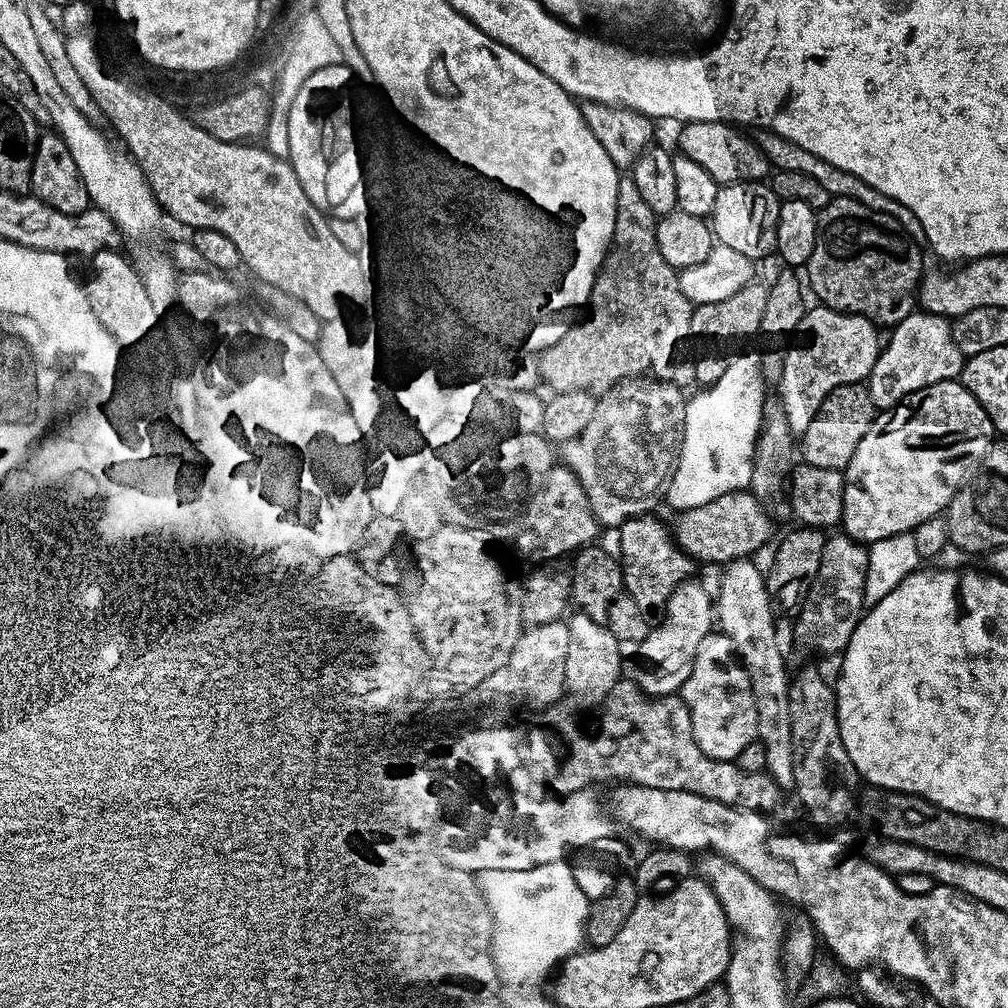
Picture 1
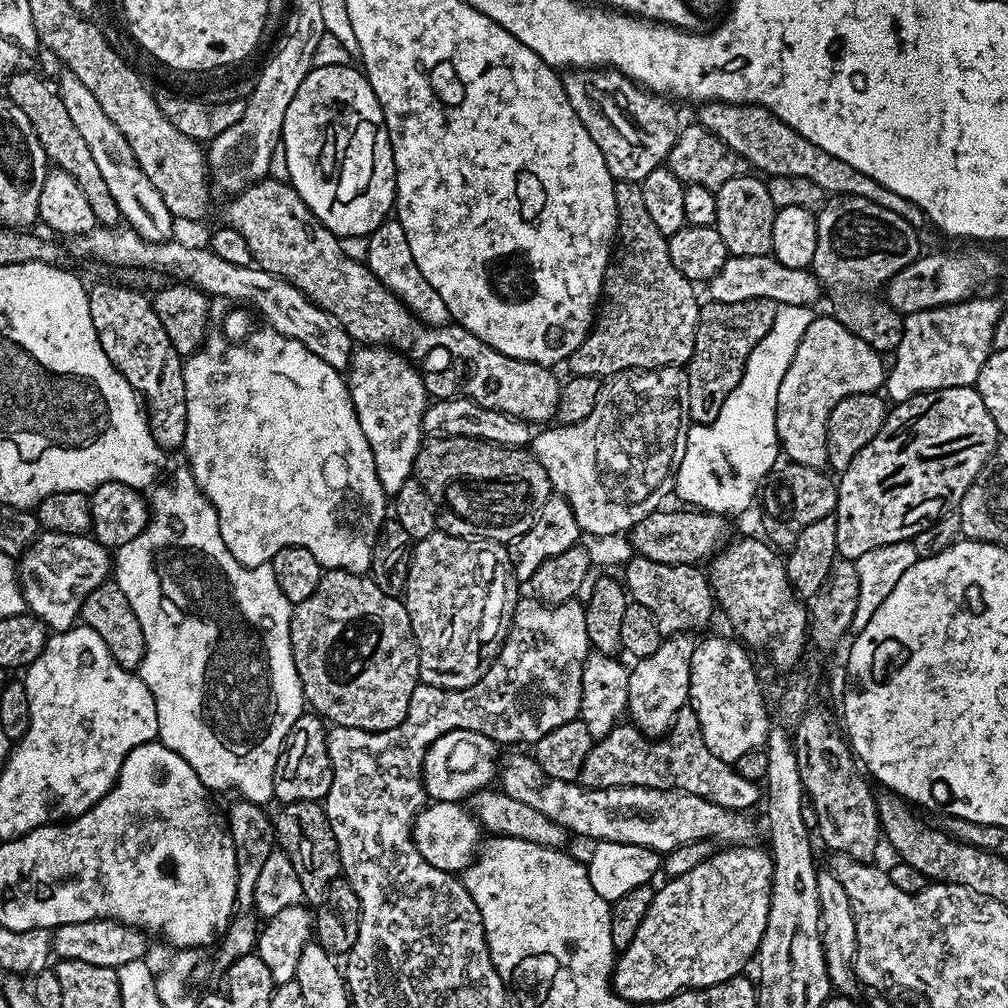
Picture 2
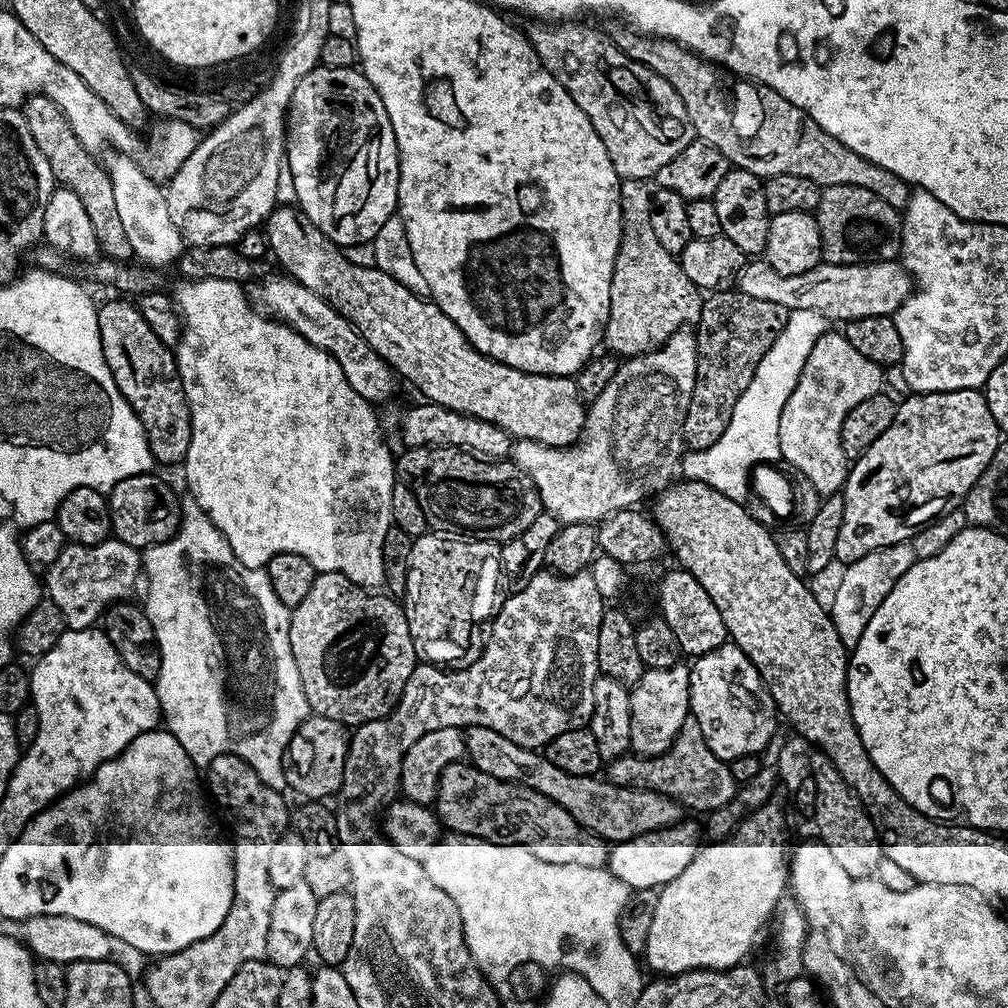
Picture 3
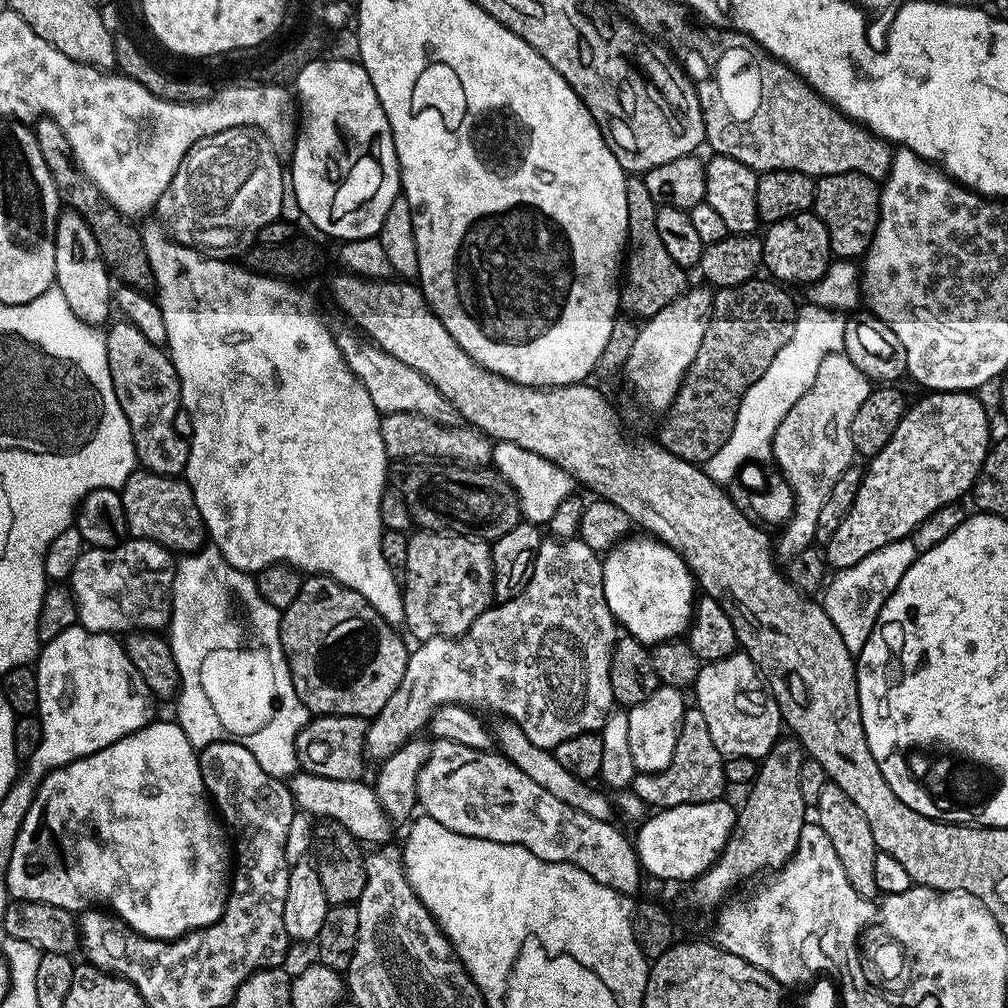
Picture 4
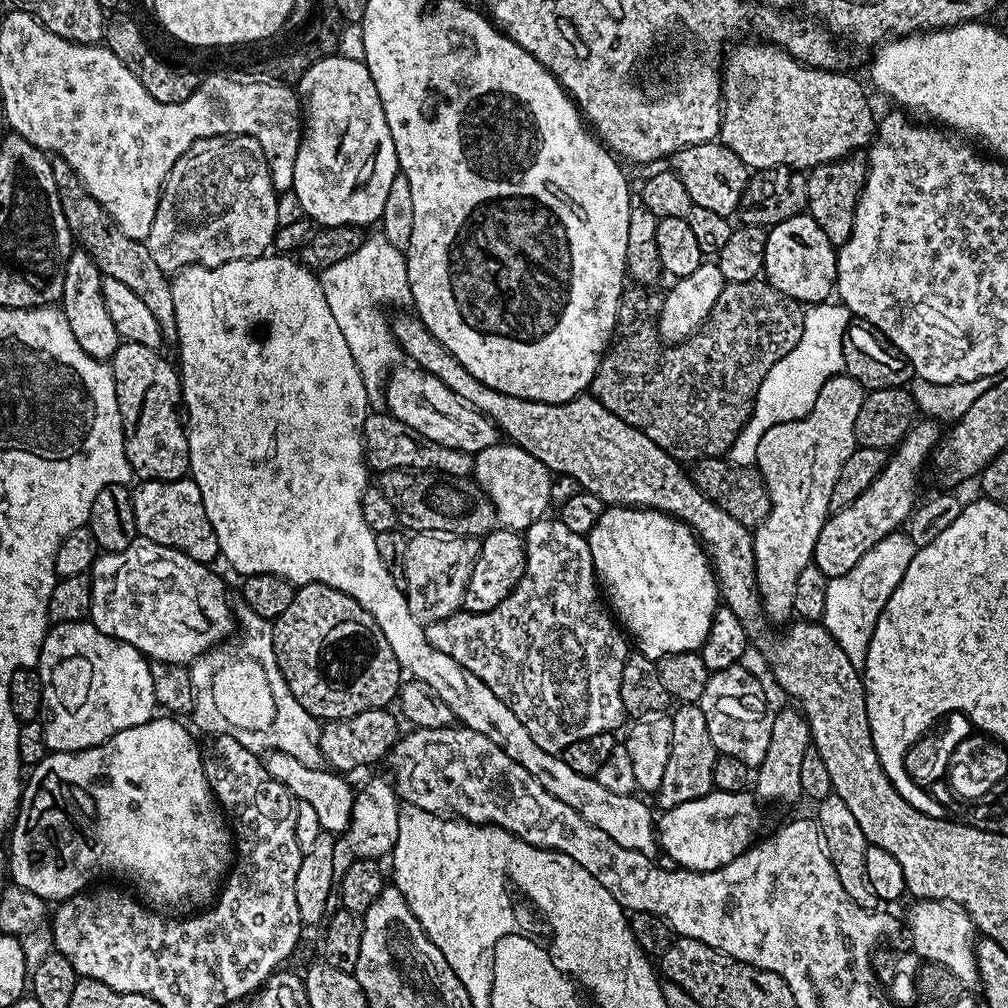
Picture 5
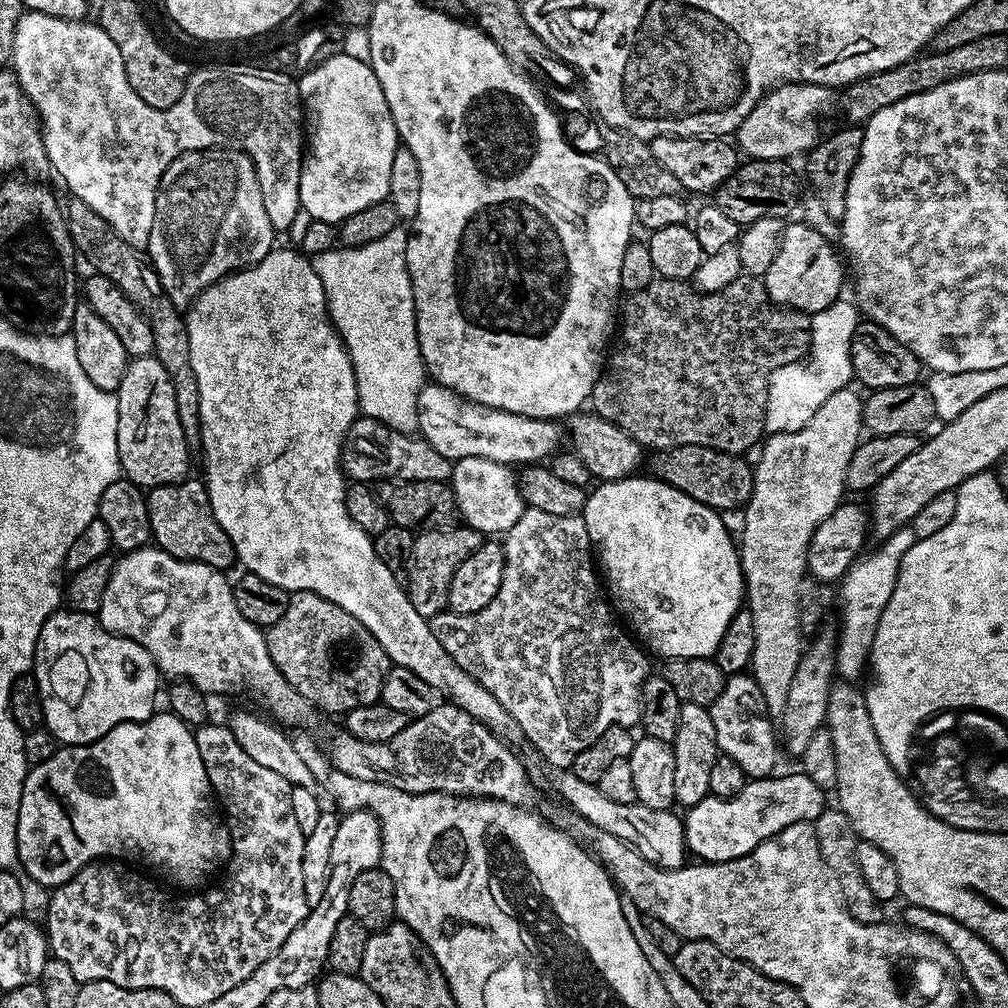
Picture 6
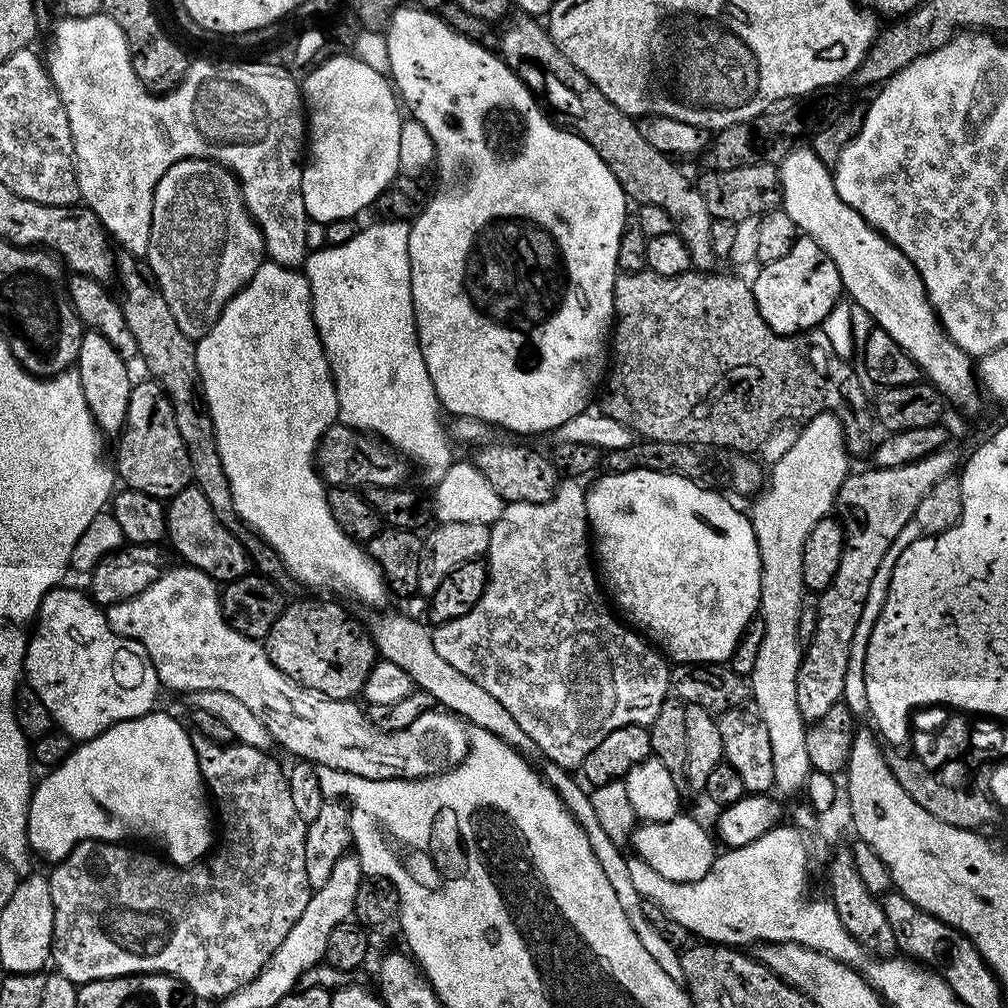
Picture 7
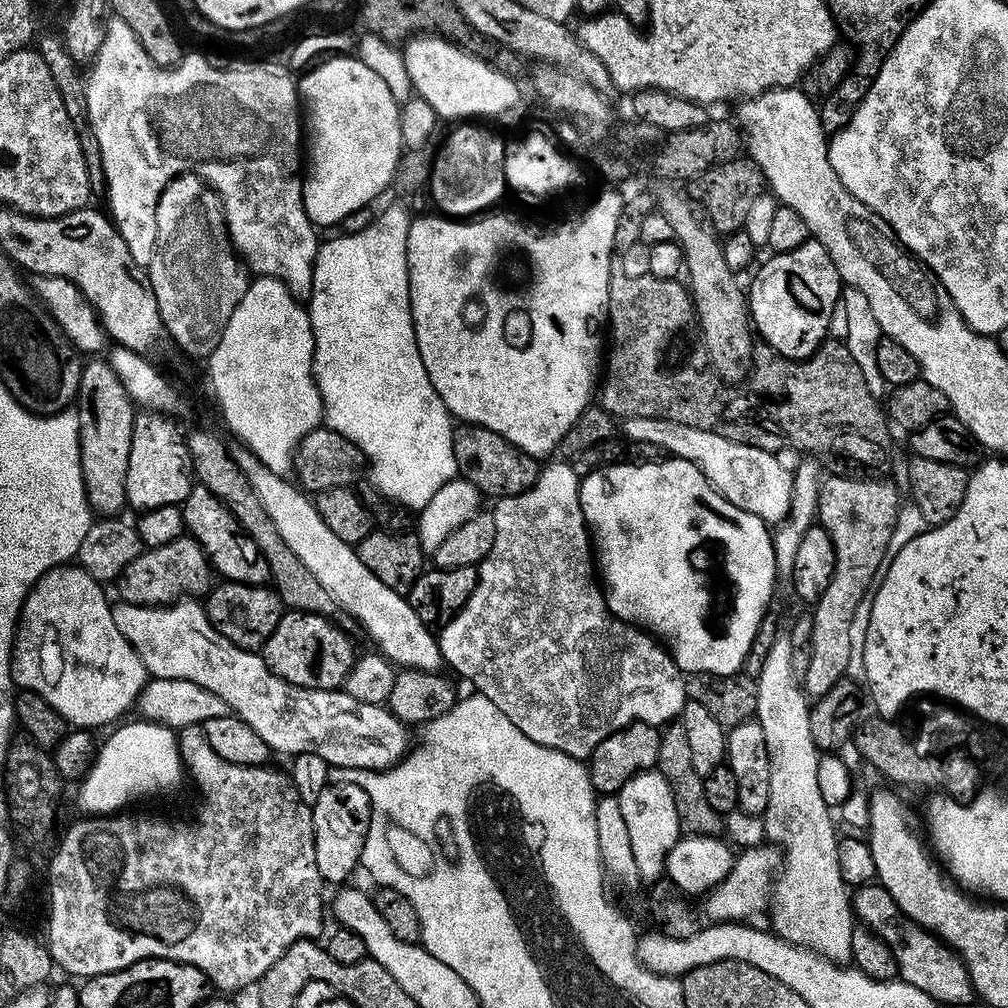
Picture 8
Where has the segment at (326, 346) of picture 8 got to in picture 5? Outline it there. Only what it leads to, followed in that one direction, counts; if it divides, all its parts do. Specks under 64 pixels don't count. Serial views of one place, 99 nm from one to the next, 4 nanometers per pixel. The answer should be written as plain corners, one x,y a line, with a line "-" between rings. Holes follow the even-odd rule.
383,234
375,235
369,235
364,245
350,254
350,258
342,258
342,262
334,262
334,266
319,273
322,294
326,294
330,314
334,314
334,322
338,322
342,329
350,354
354,354
354,362
372,402
381,399
390,369
402,360
400,343
392,332
390,316
380,308
388,308
391,304
407,305
412,299
405,253
396,246
390,246

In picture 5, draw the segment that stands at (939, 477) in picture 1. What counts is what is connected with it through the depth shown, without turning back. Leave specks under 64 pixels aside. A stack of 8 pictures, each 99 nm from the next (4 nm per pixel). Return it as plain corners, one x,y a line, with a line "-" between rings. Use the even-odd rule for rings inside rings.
924,418
912,425
912,429
900,439
891,453
887,466
870,482
870,486
850,506
831,513
828,521
822,526
822,534
818,534
818,542
814,542
812,563
830,578
846,574
846,570
854,570
858,558
866,554
882,538
897,531
907,521
913,508
918,503
916,491
920,488
920,475
924,472
924,463
930,457
942,436
941,425
931,419

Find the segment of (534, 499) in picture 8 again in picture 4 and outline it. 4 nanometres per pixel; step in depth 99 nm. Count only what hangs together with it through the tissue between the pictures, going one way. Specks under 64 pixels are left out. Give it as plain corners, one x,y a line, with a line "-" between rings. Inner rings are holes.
578,538
541,539
532,571
528,573
528,583
514,599
485,608
459,638
435,636
419,641
417,648
411,649
398,689
368,725
365,753
376,762
383,762
399,748
398,740
388,730
387,720
397,720
401,737
408,738
419,733
416,731
422,730
435,709
443,704
481,704
484,708
493,708
522,729
530,743
549,750
555,750
558,742
566,742
566,738
574,738
574,734
599,732
614,708
610,662
617,639
618,625
610,614
610,606
606,606
606,594
602,590
601,557
-
548,672
568,672
568,676
556,677

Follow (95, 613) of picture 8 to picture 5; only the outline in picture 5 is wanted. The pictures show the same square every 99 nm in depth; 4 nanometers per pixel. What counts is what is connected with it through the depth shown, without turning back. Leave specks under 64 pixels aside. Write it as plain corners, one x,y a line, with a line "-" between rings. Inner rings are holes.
84,620
49,627
38,671
44,695
44,741
49,752
81,752
98,746
122,730
153,719
152,711
158,708
145,656

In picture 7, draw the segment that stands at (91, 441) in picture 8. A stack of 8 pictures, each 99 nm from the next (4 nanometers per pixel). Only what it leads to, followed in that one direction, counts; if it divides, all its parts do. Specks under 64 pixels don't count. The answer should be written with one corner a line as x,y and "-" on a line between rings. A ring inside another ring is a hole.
91,330
85,331
82,346
78,346
78,358
74,365
74,371
80,376
82,394
86,394
86,406
90,406
90,414
101,433
119,433
126,422
126,410
128,409
134,383
134,377
128,373
128,368
130,368
129,361
124,360
122,354
118,354
118,350
114,350
114,346
110,346
110,342
106,342
106,338
102,334

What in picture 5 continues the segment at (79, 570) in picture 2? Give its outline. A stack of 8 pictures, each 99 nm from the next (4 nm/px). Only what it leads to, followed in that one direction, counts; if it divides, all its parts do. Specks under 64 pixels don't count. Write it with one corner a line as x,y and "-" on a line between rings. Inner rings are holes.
143,538
126,546
126,550
97,555
90,569
90,623
102,634
134,646
149,661
191,665
203,652
225,643
234,632
233,605
228,605
228,592
219,574
212,570
209,565
194,562
194,558
181,556
170,546

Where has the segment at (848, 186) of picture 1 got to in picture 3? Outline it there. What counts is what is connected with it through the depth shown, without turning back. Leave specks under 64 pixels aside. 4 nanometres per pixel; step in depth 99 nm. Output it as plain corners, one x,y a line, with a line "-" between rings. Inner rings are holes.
747,78
733,79
733,84
725,87
728,95
728,112
724,112
724,120
696,120
692,125
693,133
710,146
722,150
729,165
746,170
750,174
761,178
777,176
778,174
798,174
798,178
810,178
816,184
829,188
830,186
862,186
866,190
874,190
882,202
890,202
897,210
902,210
908,204
910,186
902,178
898,178
890,170
878,166
869,160
863,160
854,150
842,146
838,138
826,134
822,126
814,123
801,108
794,106
782,94
764,84
757,84

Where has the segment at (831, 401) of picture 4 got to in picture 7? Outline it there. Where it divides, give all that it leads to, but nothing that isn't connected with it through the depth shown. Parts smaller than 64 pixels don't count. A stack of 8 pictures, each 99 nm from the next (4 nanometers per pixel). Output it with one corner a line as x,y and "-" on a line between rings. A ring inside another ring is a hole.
820,412
800,428
798,438
782,458
771,461
772,473
767,473
766,483
762,491
755,497
750,511
750,519
754,526
754,538
758,542
758,554
762,562
760,575
760,607
758,618
764,624
762,646
758,646
758,658
754,662
754,670
750,677
750,696
762,714
762,722
766,722
766,730
770,730
770,754
774,757
774,785
784,792
796,792
805,787
808,774
812,771
810,758
806,758
806,722
798,714
798,698
796,683
800,669
802,645
798,638
798,614
802,614
802,602
806,589
802,582
802,546
806,546
806,538
810,530
824,516
833,511
836,495
842,482
849,476
849,449
846,447
844,425
833,412

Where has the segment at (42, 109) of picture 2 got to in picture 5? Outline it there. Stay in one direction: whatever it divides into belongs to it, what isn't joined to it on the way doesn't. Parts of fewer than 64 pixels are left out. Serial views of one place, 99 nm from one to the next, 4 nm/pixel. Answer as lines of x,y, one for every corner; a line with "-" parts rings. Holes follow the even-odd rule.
56,158
52,160
54,170
54,186
58,186
58,202
62,202
62,214
66,214
68,229
72,232
73,241
83,251
94,258
94,266
98,266
101,276
118,278
118,282
125,284
142,303
158,318
158,326
162,326
165,341
172,342
176,338
176,319
174,318
174,294
172,293
171,279
154,262
147,243
134,238
126,238
122,230
106,214
106,210
86,190
86,186
78,178
78,174
65,160

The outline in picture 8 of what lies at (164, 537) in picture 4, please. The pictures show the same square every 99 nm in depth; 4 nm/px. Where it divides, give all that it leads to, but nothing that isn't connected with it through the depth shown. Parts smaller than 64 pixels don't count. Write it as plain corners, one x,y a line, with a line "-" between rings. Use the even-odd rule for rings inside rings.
193,483
188,497
183,502
184,527
187,535
192,536
208,555
208,562
217,577
234,584
267,585
271,581
270,566
258,550
252,537
241,528
234,514
206,486

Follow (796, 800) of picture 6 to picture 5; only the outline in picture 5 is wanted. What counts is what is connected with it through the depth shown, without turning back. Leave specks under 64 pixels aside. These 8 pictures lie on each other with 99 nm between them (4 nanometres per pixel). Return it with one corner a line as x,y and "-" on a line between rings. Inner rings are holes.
751,791
742,792
708,792
694,802
682,802
682,806
674,806
661,811
658,816
658,844
669,856
673,865
689,872
713,872
747,852
757,839
756,831
760,828
760,808
757,797

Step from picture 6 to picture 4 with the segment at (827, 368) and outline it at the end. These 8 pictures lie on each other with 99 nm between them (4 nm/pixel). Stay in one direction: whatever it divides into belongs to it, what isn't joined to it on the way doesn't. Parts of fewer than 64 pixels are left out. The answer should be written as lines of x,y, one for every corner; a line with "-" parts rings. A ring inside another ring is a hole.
805,303
799,309
796,318
796,329
790,334
790,342
774,354
770,366
766,366
766,374
746,390
746,394
740,400
740,409
734,422
734,430
730,438
708,460
704,461
702,467
711,480
717,484
727,485
727,480
736,476
736,471
743,464
751,460
768,460
772,454
772,439
790,406
810,390
814,378
818,374
818,366
822,364
822,358
826,358
830,352
844,351
844,325
846,323
843,315
837,314
828,308
820,308
816,304

